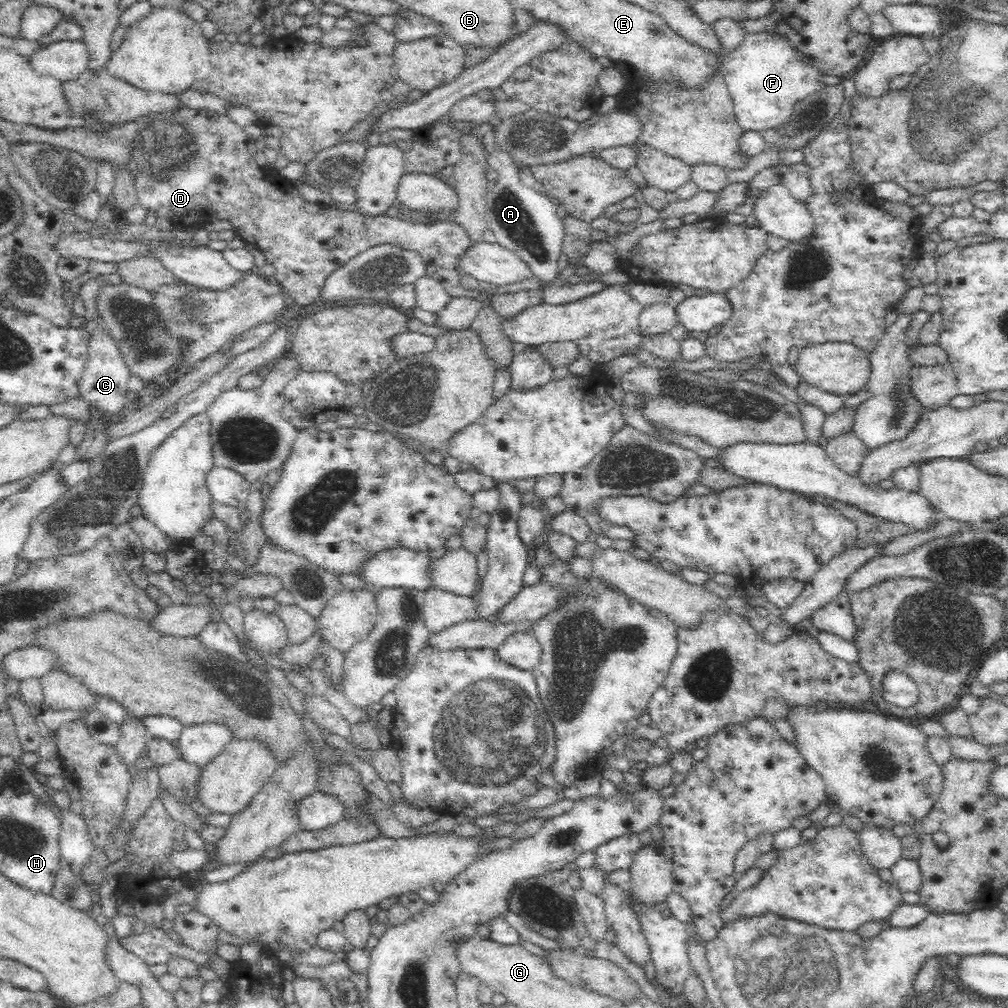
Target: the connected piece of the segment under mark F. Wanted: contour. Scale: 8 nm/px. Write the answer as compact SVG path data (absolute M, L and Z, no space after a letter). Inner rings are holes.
M769 32L745 33L743 41L732 50L725 51L722 56L718 73L724 77L727 89L733 100L734 114L742 130L760 132L767 128L785 123L791 115L793 106L807 94L824 87L820 78L826 74L819 73L815 68L803 64L799 60L796 49L780 37L772 36Z

